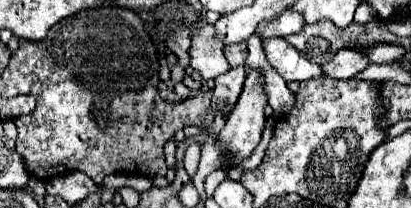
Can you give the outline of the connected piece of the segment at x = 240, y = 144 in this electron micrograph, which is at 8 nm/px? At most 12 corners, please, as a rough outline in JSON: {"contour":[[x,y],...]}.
{"contour":[[247,71],[239,101],[219,133],[233,165],[261,141],[267,95]]}

